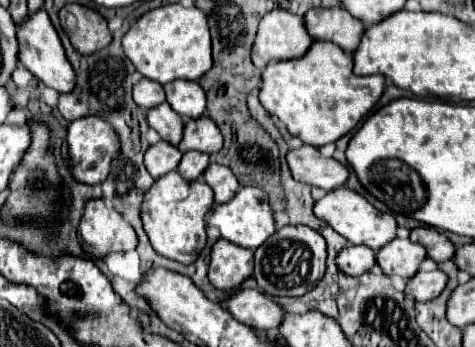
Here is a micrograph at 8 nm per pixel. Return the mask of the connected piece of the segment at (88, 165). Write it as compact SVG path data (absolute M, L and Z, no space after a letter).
M85 116L69 124L67 128L67 154L69 154L69 172L81 184L101 184L111 168L111 160L119 152L119 140L115 130L97 116Z

